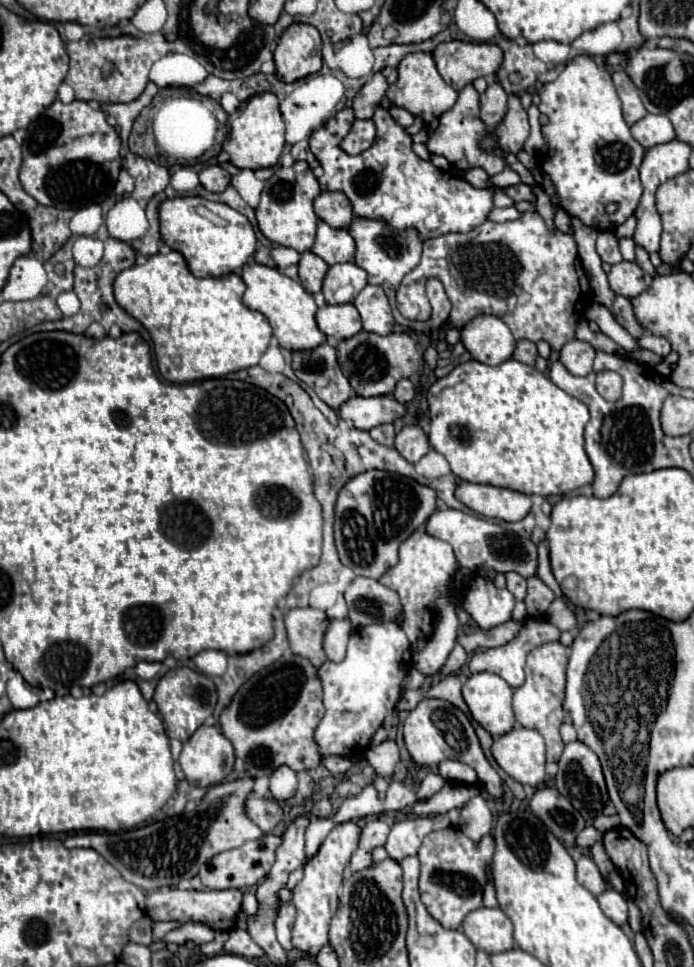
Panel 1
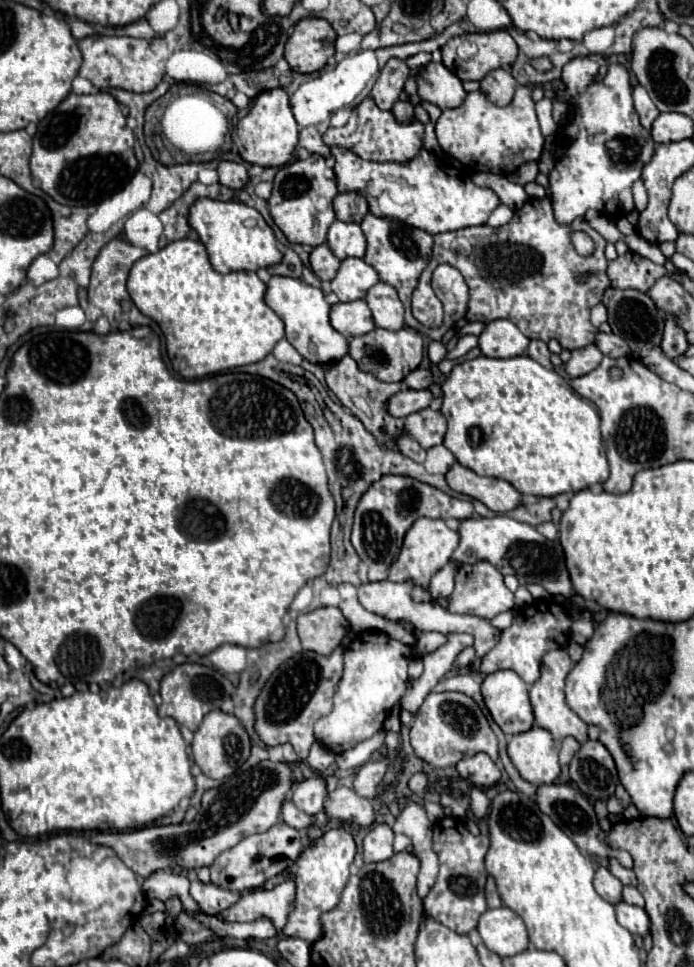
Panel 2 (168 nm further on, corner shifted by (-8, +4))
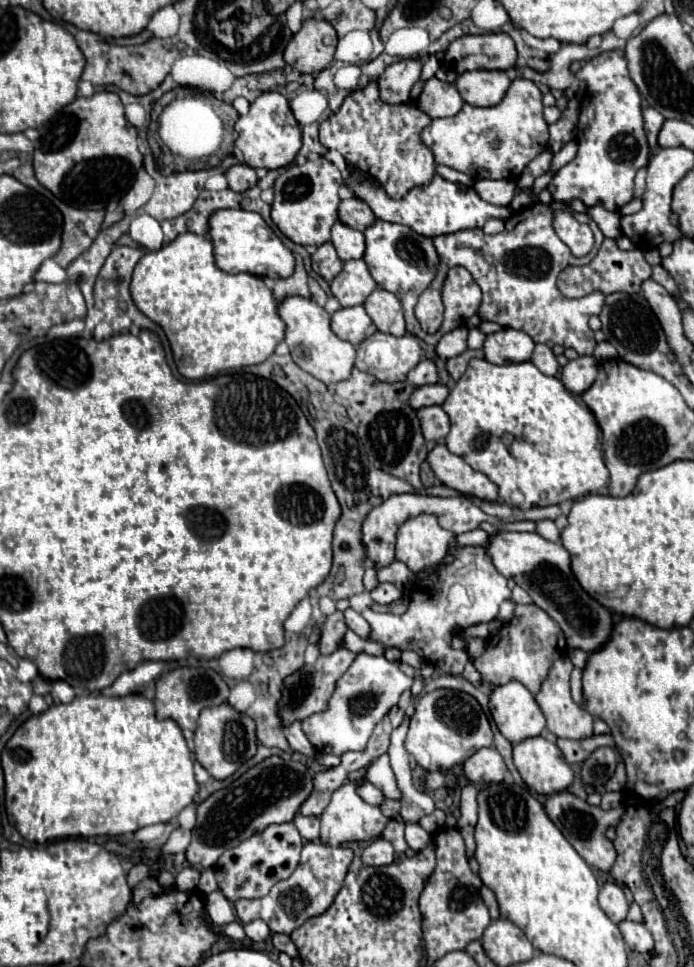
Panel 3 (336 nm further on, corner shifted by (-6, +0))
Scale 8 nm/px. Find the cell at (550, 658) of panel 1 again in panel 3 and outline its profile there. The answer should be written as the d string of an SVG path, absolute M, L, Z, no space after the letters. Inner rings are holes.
M560 657L552 665L552 669L548 673L548 679L544 681L540 693L536 695L536 701L538 701L538 705L540 705L540 709L542 709L544 717L546 717L548 731L552 731L556 737L586 739L586 737L592 737L592 721L594 719L586 709L578 707L570 697L570 673L572 673L572 669L574 669L572 661L568 657Z

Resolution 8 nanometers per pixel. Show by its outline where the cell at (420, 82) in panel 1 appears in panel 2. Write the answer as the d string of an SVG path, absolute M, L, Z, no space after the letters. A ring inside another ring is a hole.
M430 61L422 67L412 67L410 77L416 79L420 99L438 105L440 109L458 107L466 97L462 81L442 63Z

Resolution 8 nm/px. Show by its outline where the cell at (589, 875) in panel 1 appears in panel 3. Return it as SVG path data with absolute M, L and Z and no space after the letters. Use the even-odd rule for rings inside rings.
M604 883L604 887L600 889L600 909L614 921L620 923L626 919L628 913L628 901L624 897L624 891L620 885L616 883Z

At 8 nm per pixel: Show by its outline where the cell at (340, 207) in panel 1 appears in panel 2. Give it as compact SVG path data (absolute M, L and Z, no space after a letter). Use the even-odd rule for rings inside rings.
M354 191L338 193L334 197L334 213L340 221L360 223L368 213L368 203L360 193L354 193Z

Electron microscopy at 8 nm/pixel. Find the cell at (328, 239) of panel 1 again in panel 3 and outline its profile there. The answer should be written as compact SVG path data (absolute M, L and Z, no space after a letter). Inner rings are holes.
M340 221L332 227L332 245L336 247L336 253L342 261L364 257L364 233Z

